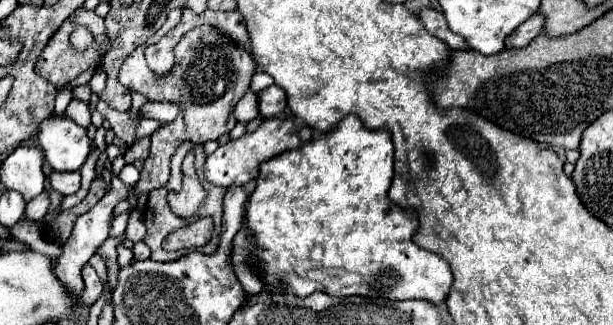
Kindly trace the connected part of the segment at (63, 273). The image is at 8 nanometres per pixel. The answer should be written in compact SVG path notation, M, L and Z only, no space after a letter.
M112 175L110 183L112 191L106 193L106 195L104 195L104 197L102 197L102 199L100 199L100 201L98 201L88 213L80 215L80 219L76 221L76 225L74 225L74 229L72 229L70 239L62 245L64 253L56 259L56 265L54 265L54 273L56 273L56 277L64 283L64 287L66 287L76 299L80 299L80 295L82 295L82 287L84 287L84 283L82 283L82 267L90 261L90 257L94 255L94 251L96 251L96 249L108 239L110 223L112 223L112 211L114 211L116 203L122 201L122 199L126 199L126 197L132 193L132 187L128 187L126 183L122 183L120 177L116 175Z

